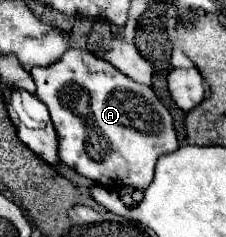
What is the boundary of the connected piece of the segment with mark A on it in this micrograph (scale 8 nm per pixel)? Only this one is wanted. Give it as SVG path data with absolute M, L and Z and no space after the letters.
M83 48L67 50L63 58L51 66L33 68L31 76L37 86L37 98L49 108L57 132L57 152L61 162L101 186L131 186L135 190L145 190L153 180L153 168L159 156L175 152L179 148L173 130L173 118L157 98L153 88L135 84L135 80L119 72L115 66L101 58L95 58Z

